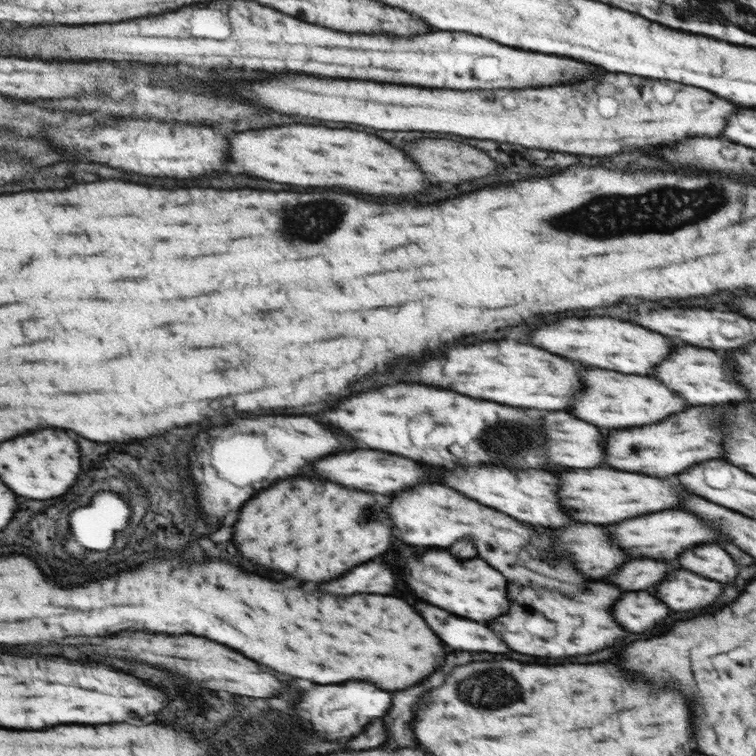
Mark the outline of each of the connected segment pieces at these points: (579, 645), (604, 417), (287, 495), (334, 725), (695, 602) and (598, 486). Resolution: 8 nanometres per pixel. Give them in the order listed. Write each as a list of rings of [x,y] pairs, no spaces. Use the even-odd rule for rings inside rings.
[[[509,582],[509,612],[499,620],[491,620],[489,628],[499,634],[507,646],[519,654],[541,656],[541,658],[563,658],[563,656],[585,656],[597,650],[605,650],[615,646],[619,640],[627,636],[623,628],[619,628],[611,616],[611,606],[619,598],[619,588],[611,584],[589,584],[589,592],[581,592],[575,598],[565,598],[559,592],[545,588],[525,588]],[[541,614],[555,626],[555,634],[549,638],[537,638],[529,630],[525,630],[523,622],[529,616]]]
[[[585,370],[585,390],[583,394],[569,406],[569,412],[581,416],[581,420],[589,420],[589,424],[597,424],[601,428],[637,428],[655,424],[665,420],[671,414],[677,414],[685,408],[685,400],[677,394],[669,394],[669,390],[647,376],[631,376],[607,370]]]
[[[287,478],[287,480],[277,482],[273,488],[263,490],[259,498],[253,498],[247,502],[247,508],[243,508],[239,516],[237,532],[233,540],[235,540],[235,546],[243,552],[243,556],[247,556],[249,560],[261,566],[285,572],[295,578],[303,578],[311,582],[325,582],[325,580],[339,578],[331,574],[345,574],[349,568],[365,560],[371,560],[389,548],[393,530],[391,530],[391,518],[385,512],[387,504],[389,504],[389,496],[351,490],[331,480]]]
[[[349,682],[337,686],[315,686],[311,692],[305,692],[301,702],[297,704],[299,712],[303,714],[301,720],[311,726],[311,730],[321,732],[325,738],[343,738],[343,736],[357,736],[369,724],[371,718],[379,718],[391,706],[389,692],[373,688],[369,682]]]
[[[675,570],[669,574],[669,580],[663,580],[657,584],[657,588],[651,590],[657,592],[657,596],[661,596],[661,600],[665,600],[665,604],[669,604],[673,610],[699,612],[717,602],[723,586],[693,572]]]
[[[571,470],[565,474],[557,474],[561,480],[561,502],[571,510],[573,520],[591,522],[591,524],[615,524],[623,518],[633,518],[639,514],[659,512],[677,508],[677,504],[689,492],[677,482],[677,478],[651,478],[637,472],[621,472],[621,470]]]

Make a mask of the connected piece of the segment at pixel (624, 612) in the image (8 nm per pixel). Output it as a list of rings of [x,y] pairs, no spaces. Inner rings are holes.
[[[627,592],[615,608],[617,624],[629,632],[651,630],[670,613],[671,610],[661,600],[647,592]]]

